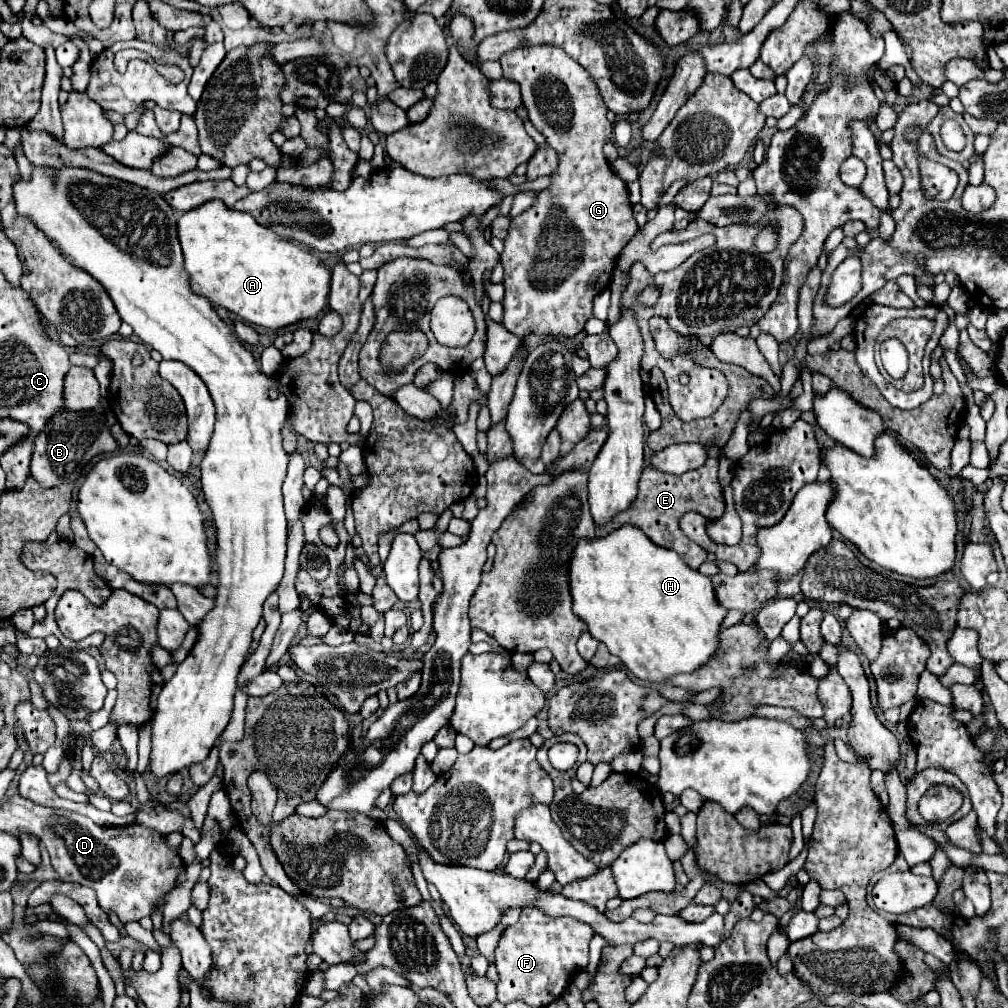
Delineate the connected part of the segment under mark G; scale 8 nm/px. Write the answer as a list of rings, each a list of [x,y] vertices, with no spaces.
[[[554,46],[518,48],[502,54],[500,64],[504,78],[520,84],[522,106],[526,108],[530,122],[558,154],[558,168],[552,174],[550,186],[540,190],[534,204],[510,222],[510,230],[504,240],[504,252],[500,254],[506,288],[502,324],[516,336],[536,334],[542,340],[572,340],[584,330],[586,320],[592,316],[594,296],[608,288],[618,254],[638,232],[626,184],[612,172],[602,150],[606,140],[612,138],[612,124],[606,120],[608,110],[596,82],[592,82],[590,74],[576,66],[564,50]]]

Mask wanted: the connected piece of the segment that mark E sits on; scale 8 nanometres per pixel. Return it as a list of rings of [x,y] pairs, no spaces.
[[[708,458],[706,464],[698,470],[686,472],[682,476],[678,476],[676,480],[666,480],[666,474],[656,470],[656,468],[646,468],[642,472],[640,478],[640,492],[636,498],[636,504],[630,506],[628,510],[620,512],[606,528],[598,528],[596,534],[600,536],[600,532],[610,532],[616,530],[624,524],[632,524],[636,528],[640,528],[656,546],[668,548],[678,552],[678,556],[690,566],[690,568],[698,568],[708,552],[702,550],[696,542],[692,542],[690,538],[686,538],[680,530],[680,518],[686,512],[698,512],[702,514],[706,520],[716,520],[724,514],[724,498],[722,498],[722,488],[718,484],[718,458]]]

